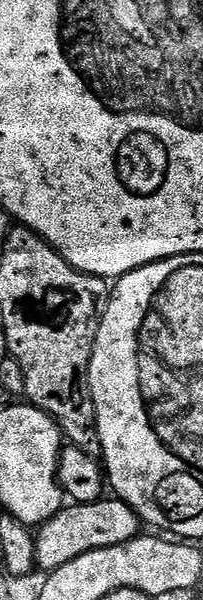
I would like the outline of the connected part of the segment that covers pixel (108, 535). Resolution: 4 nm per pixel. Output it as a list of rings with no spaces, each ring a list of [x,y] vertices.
[[[105,498],[93,504],[72,504],[60,509],[59,514],[39,525],[36,538],[36,567],[47,574],[66,566],[66,562],[86,554],[90,550],[102,550],[106,546],[118,546],[141,535],[142,521],[138,513],[119,498]]]

